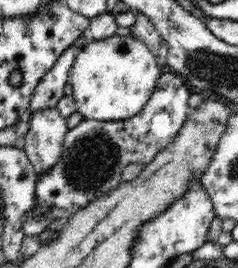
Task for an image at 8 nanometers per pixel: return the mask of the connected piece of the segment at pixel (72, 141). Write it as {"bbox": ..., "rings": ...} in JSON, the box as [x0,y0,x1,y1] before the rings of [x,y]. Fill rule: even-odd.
{"bbox":[22,73,192,235],"rings":[[[176,73],[160,75],[155,89],[151,100],[148,100],[146,106],[142,108],[142,112],[136,114],[134,118],[106,122],[82,119],[79,125],[66,133],[63,144],[64,152],[62,152],[60,162],[52,170],[36,176],[34,206],[26,212],[26,218],[24,218],[22,226],[25,235],[39,235],[54,220],[60,219],[65,222],[76,211],[82,209],[83,206],[120,184],[122,182],[122,169],[127,164],[148,164],[159,150],[162,150],[168,143],[172,142],[172,139],[180,132],[187,116],[191,112],[188,100],[192,93],[188,86],[184,84],[183,79]]]}

